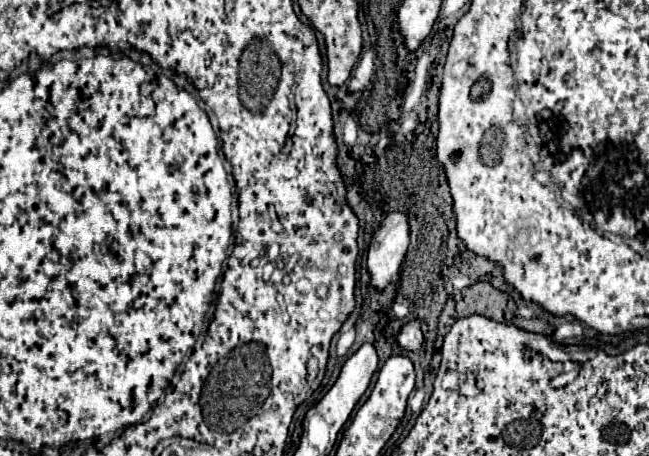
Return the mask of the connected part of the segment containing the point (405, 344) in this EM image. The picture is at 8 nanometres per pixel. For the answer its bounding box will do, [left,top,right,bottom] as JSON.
[397,318,425,352]

